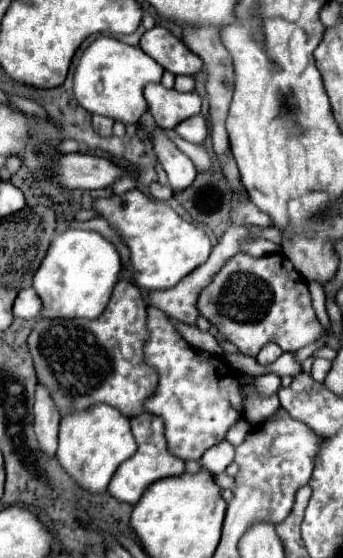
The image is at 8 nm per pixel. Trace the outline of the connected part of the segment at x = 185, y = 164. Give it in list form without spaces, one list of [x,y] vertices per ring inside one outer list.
[[[159,127],[153,129],[151,143],[153,143],[159,163],[163,165],[163,169],[169,177],[171,189],[183,191],[187,185],[191,185],[197,175],[197,169],[195,169],[195,165],[191,165],[191,159],[183,151],[175,149],[175,145],[171,145],[171,139],[165,135],[163,129],[159,129]]]

